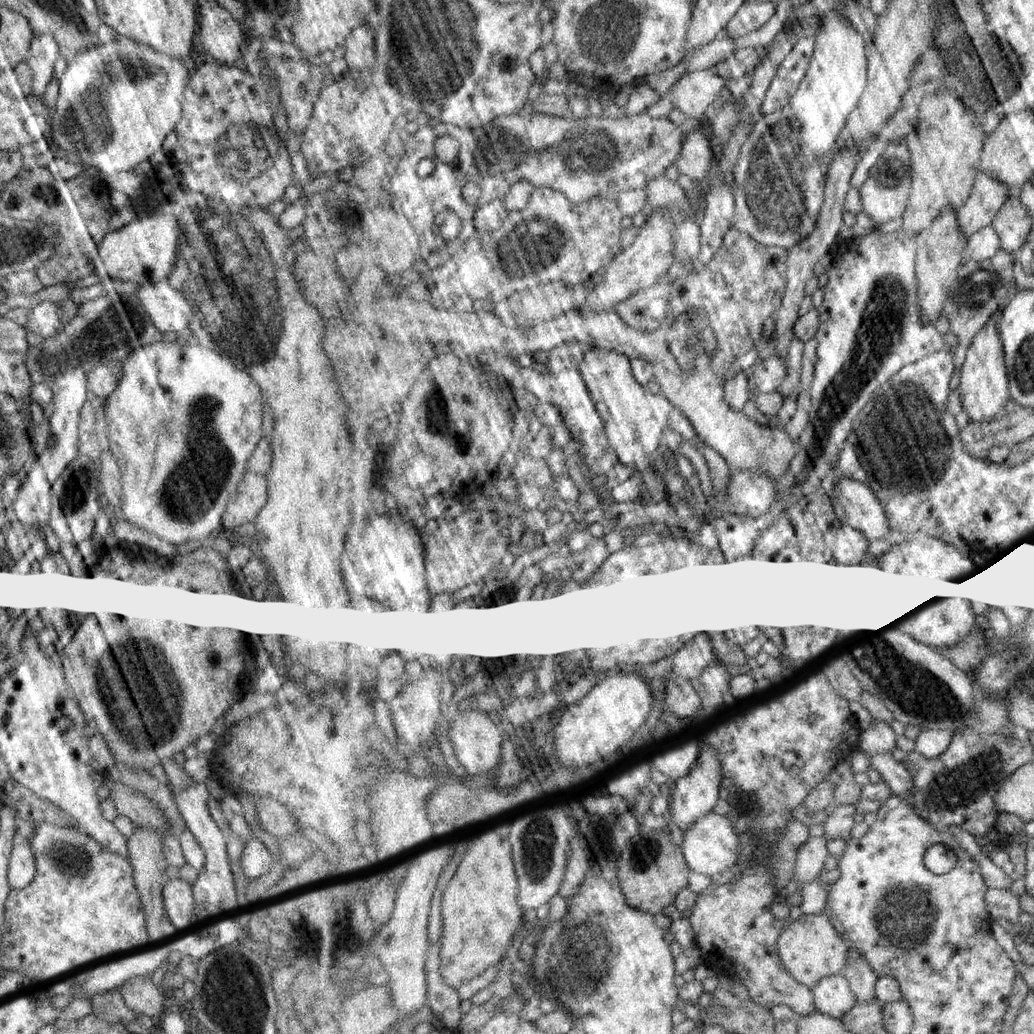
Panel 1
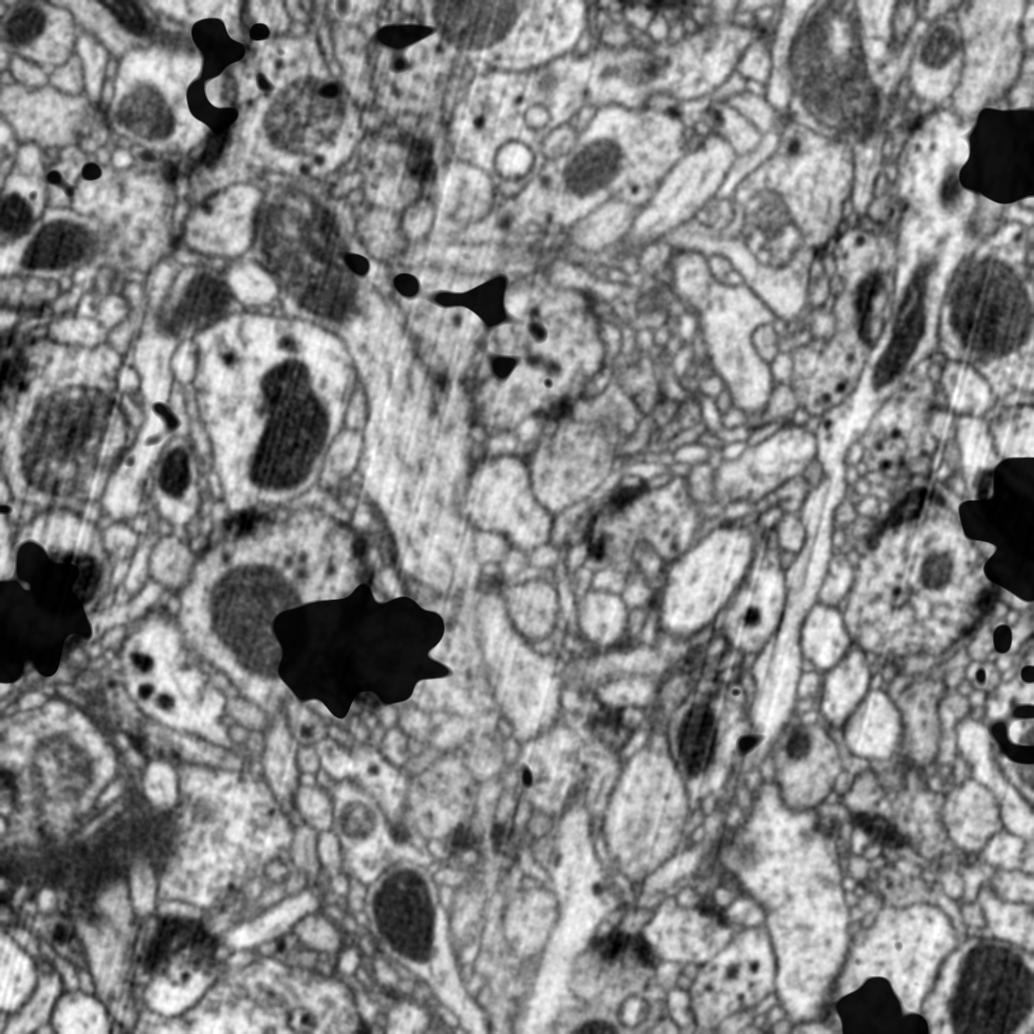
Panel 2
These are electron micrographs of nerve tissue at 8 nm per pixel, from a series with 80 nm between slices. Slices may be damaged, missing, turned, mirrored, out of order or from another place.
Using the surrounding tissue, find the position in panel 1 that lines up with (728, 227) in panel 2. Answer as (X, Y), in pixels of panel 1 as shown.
(653, 328)

